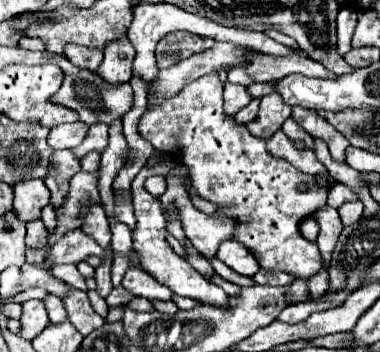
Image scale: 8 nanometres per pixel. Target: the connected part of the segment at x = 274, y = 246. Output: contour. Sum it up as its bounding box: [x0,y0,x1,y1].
[138,73,328,277]

